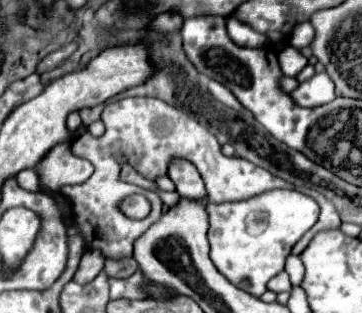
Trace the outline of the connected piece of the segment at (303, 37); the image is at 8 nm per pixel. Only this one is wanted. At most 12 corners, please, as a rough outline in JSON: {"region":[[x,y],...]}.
{"region":[[311,23],[297,25],[289,45],[303,49],[315,39]]}

